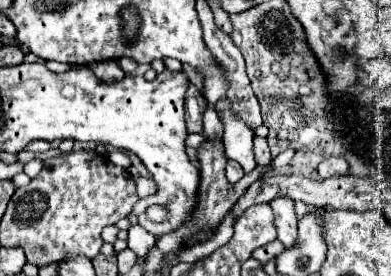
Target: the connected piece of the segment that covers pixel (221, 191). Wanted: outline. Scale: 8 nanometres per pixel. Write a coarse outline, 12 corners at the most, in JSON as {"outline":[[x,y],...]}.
{"outline":[[212,138],[199,148],[199,204],[185,226],[157,240],[159,252],[221,224],[249,188],[225,180],[227,156]]}

